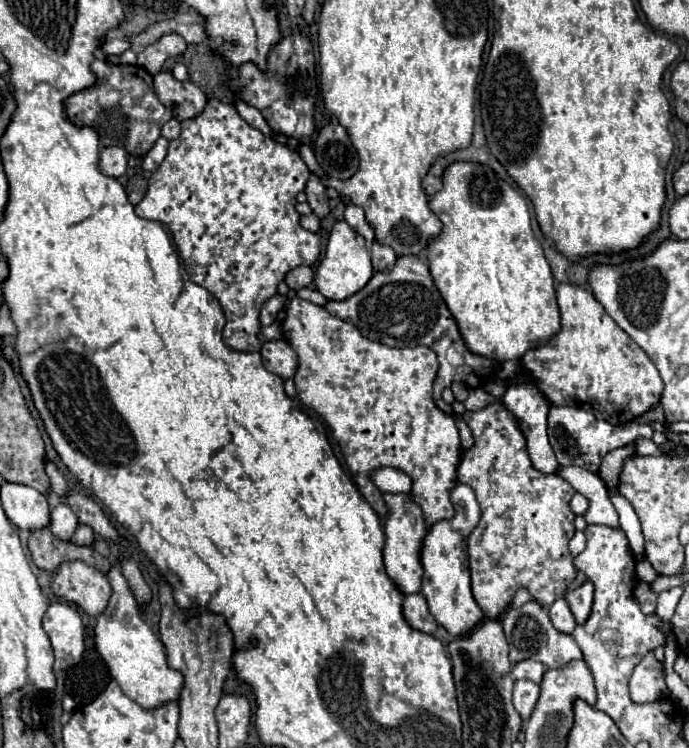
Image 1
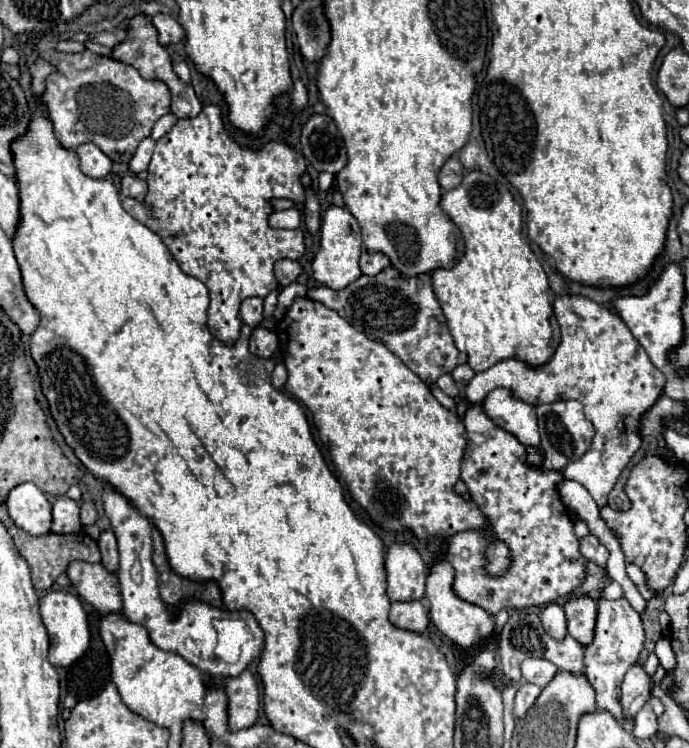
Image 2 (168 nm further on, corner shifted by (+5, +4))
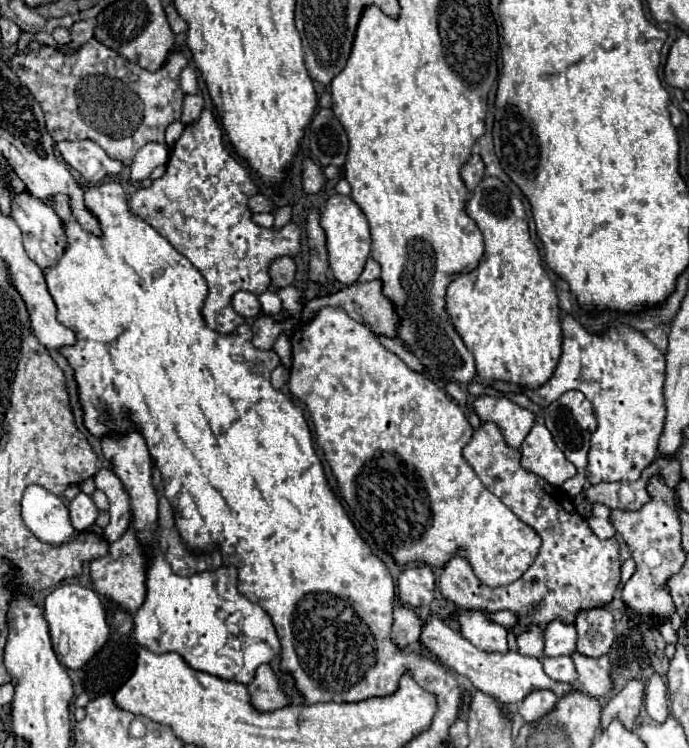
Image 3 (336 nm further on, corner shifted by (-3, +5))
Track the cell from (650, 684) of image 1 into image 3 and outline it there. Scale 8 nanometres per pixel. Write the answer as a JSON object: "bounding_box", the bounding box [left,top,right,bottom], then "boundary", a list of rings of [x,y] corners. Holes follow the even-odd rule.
{"bounding_box":[602,680,646,730],"boundary":[[[630,680],[616,696],[612,696],[604,708],[602,708],[602,728],[606,728],[614,718],[622,720],[622,724],[632,730],[638,714],[642,710],[644,704],[644,694],[646,694],[646,686],[640,680]]]}

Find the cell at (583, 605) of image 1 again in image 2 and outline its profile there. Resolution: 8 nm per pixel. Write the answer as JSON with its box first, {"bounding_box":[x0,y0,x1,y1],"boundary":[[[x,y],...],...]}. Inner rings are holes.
{"bounding_box":[564,597,596,645],"boundary":[[[576,597],[564,607],[568,619],[568,635],[572,635],[580,645],[590,645],[594,641],[594,623],[596,623],[596,601],[590,597]]]}

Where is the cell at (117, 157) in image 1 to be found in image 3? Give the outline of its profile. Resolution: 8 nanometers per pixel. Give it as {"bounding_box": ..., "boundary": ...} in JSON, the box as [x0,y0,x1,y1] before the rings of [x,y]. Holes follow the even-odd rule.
{"bounding_box":[56,140,124,184],"boundary":[[[90,140],[60,142],[56,148],[62,152],[62,158],[90,184],[98,184],[106,176],[118,174],[124,168],[118,160],[112,160],[96,142]]]}

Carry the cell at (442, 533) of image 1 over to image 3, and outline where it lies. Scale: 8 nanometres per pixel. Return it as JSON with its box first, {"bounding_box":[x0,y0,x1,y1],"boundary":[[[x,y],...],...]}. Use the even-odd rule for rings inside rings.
{"bounding_box":[452,610,506,652],"boundary":[[[456,610],[452,618],[460,624],[460,634],[470,640],[480,650],[494,650],[494,652],[506,652],[506,628],[496,624],[488,618],[482,610]]]}

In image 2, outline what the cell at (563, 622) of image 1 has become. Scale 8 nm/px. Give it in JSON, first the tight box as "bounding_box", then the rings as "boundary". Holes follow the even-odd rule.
{"bounding_box":[540,605,566,639],"boundary":[[[550,605],[544,609],[544,613],[540,615],[542,625],[546,627],[546,633],[552,639],[564,639],[566,637],[566,615],[564,609],[558,605]]]}

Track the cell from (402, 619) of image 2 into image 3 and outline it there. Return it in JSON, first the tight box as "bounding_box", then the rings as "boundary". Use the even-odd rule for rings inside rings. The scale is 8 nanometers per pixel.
{"bounding_box":[392,606,424,648],"boundary":[[[398,606],[394,608],[394,628],[392,628],[392,640],[400,646],[406,648],[414,642],[420,640],[424,622],[418,616],[416,610],[408,608],[408,606]]]}

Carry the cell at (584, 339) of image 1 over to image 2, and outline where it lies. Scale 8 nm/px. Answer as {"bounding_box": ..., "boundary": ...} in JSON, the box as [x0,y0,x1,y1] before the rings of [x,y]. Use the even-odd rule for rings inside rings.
{"bounding_box":[466,295,666,507],"boundary":[[[562,295],[554,301],[554,315],[560,323],[560,333],[562,333],[562,341],[556,349],[556,353],[552,355],[552,359],[542,365],[542,367],[530,367],[518,359],[506,359],[496,363],[494,367],[476,373],[472,377],[472,381],[466,387],[466,397],[470,403],[482,403],[484,397],[496,389],[496,387],[504,387],[508,389],[514,397],[518,397],[524,403],[530,405],[542,405],[542,403],[554,403],[560,399],[576,399],[584,405],[584,415],[586,419],[594,425],[596,433],[592,437],[590,449],[574,463],[570,463],[564,469],[564,477],[578,481],[580,485],[584,485],[588,489],[588,493],[594,497],[594,501],[598,503],[598,507],[604,507],[608,501],[608,493],[612,491],[616,479],[620,477],[620,473],[624,471],[624,467],[628,465],[628,461],[632,459],[632,455],[640,449],[642,445],[642,437],[640,437],[640,417],[658,401],[658,397],[662,395],[666,377],[662,375],[660,369],[656,369],[652,365],[652,361],[648,359],[644,347],[634,339],[634,335],[630,333],[630,329],[626,327],[626,323],[614,315],[608,307],[602,307],[586,297],[578,297],[578,295]]]}

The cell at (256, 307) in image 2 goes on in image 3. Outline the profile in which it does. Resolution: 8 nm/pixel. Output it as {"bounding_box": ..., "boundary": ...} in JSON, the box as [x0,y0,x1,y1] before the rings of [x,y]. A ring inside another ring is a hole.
{"bounding_box":[232,292,262,318],"boundary":[[[238,292],[232,298],[232,306],[244,318],[256,318],[260,314],[260,310],[262,310],[260,302],[258,302],[258,296],[250,294],[250,292]]]}

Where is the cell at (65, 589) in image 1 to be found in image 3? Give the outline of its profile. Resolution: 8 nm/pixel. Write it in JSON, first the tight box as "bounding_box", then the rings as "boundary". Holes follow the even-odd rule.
{"bounding_box":[90,528,146,614],"boundary":[[[128,528],[128,532],[112,544],[110,554],[96,558],[94,562],[90,562],[90,578],[94,584],[94,590],[102,596],[106,596],[108,600],[118,602],[124,610],[128,610],[130,614],[134,614],[138,610],[138,606],[142,606],[144,596],[146,596],[146,588],[144,588],[144,574],[146,568],[146,556],[142,546],[136,542],[134,538],[134,530]]]}

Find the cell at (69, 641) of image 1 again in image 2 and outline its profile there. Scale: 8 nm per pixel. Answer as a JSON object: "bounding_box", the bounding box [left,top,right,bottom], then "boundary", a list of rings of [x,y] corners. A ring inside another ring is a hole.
{"bounding_box":[40,591,90,667],"boundary":[[[48,591],[40,599],[40,615],[42,615],[42,623],[50,637],[48,661],[54,667],[68,667],[78,657],[84,655],[84,651],[90,645],[90,627],[88,627],[88,615],[76,595],[72,595],[68,591]]]}

